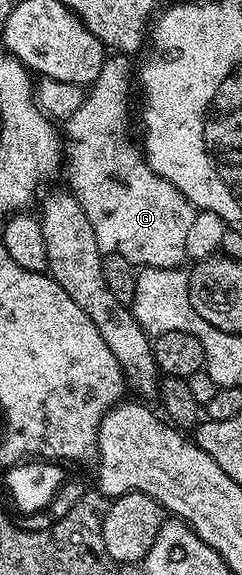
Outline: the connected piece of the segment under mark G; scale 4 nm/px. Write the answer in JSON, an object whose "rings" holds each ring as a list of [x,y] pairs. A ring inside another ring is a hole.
{"rings":[[[112,53],[107,56],[102,65],[102,73],[98,73],[98,77],[87,88],[84,101],[74,114],[62,123],[62,146],[66,156],[66,175],[68,171],[68,183],[76,200],[82,205],[82,209],[86,213],[86,217],[90,217],[90,225],[94,225],[94,237],[98,241],[101,252],[104,255],[121,255],[126,257],[126,261],[136,264],[137,268],[143,267],[173,267],[179,268],[182,261],[188,259],[186,253],[186,236],[190,234],[190,225],[194,225],[194,217],[197,208],[193,207],[192,202],[182,193],[178,193],[178,189],[174,189],[174,185],[170,181],[166,181],[158,173],[154,173],[154,169],[150,169],[150,165],[144,160],[143,150],[139,146],[136,147],[128,140],[128,59],[129,56],[124,53]]]}

